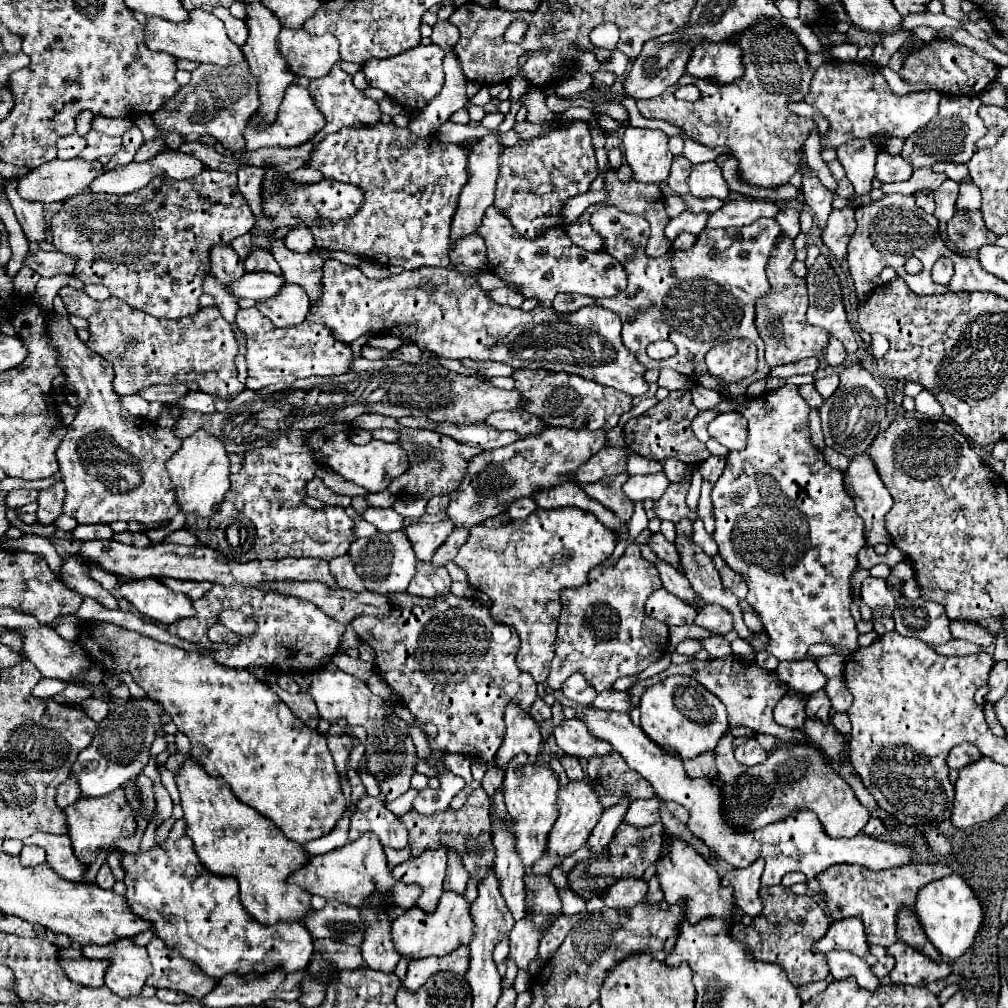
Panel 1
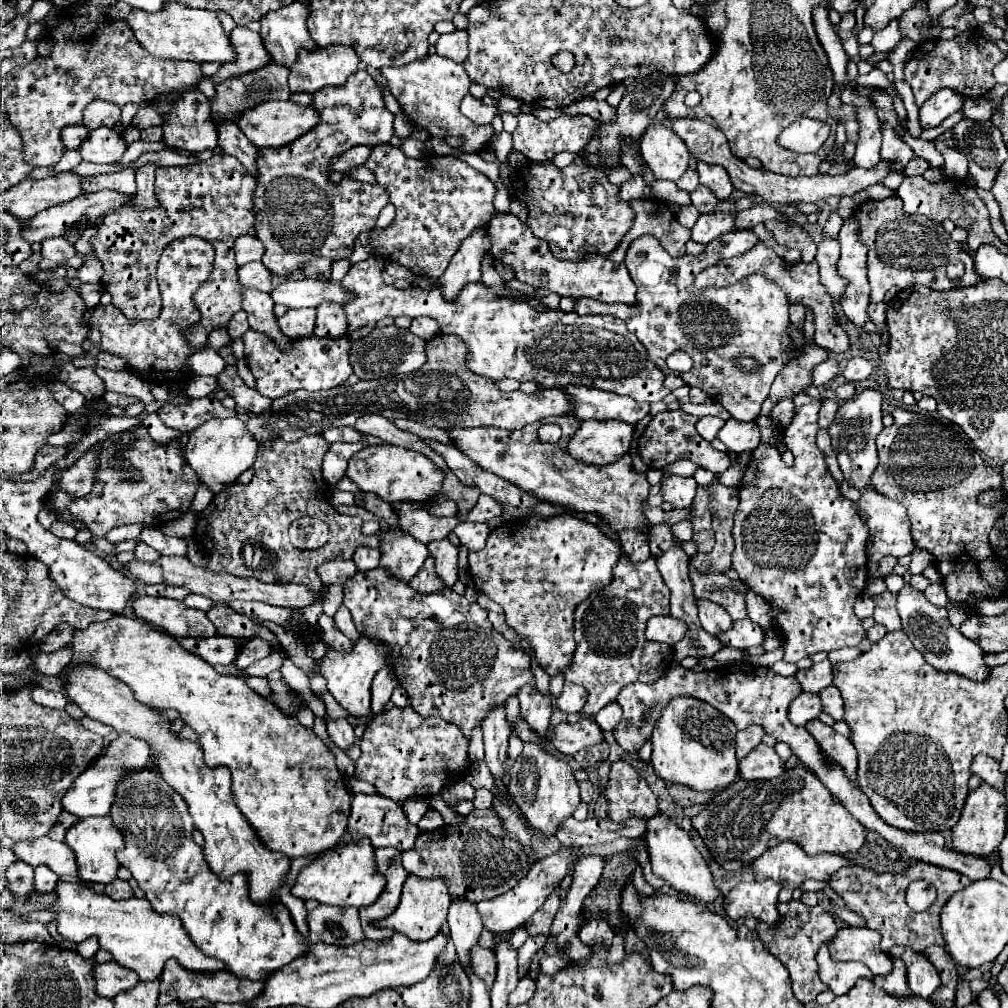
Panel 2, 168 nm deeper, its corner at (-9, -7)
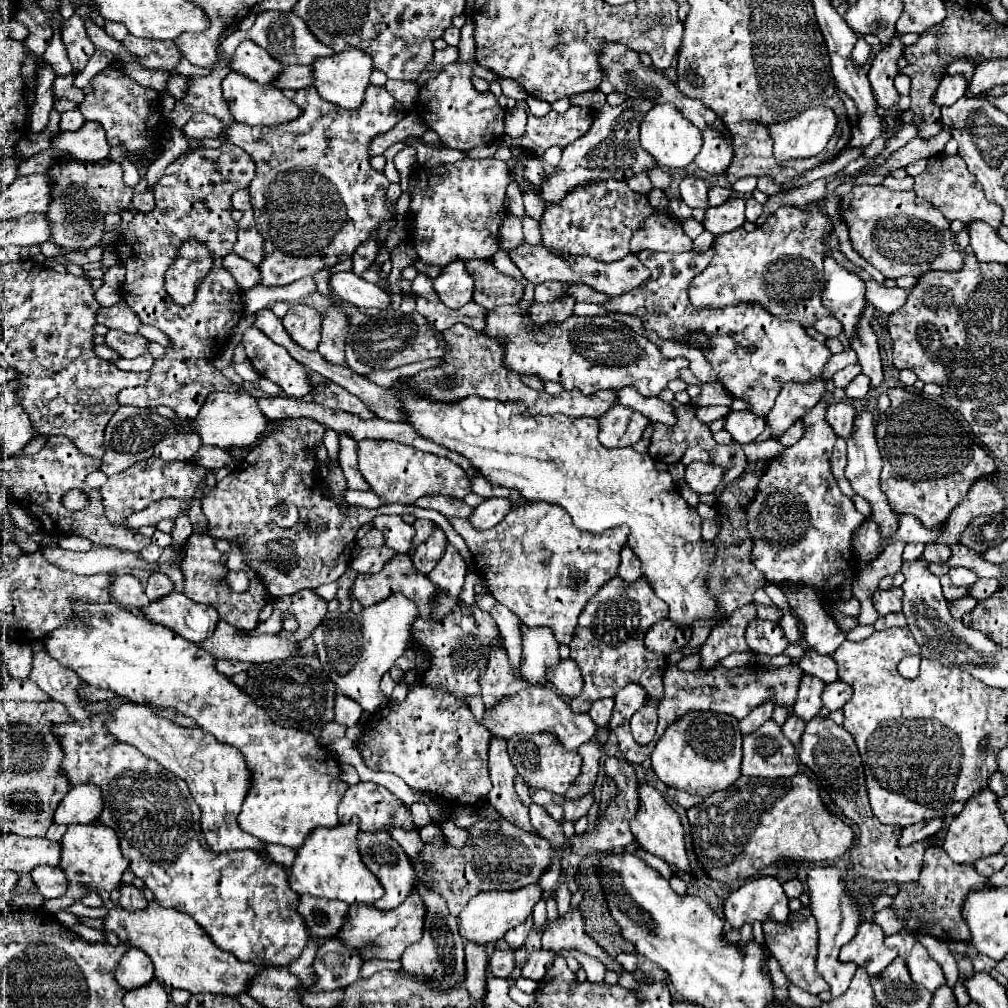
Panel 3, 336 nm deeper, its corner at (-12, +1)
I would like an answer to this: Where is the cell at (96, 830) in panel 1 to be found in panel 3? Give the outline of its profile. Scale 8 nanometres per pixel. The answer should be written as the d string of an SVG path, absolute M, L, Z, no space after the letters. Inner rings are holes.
M98 821L86 823L86 825L70 825L62 837L62 861L60 861L60 869L66 873L68 883L70 883L70 889L68 889L70 901L64 901L64 897L52 899L52 901L44 903L46 911L56 913L64 907L70 907L74 901L78 901L82 897L80 885L88 885L94 891L112 891L114 887L118 887L120 877L126 867L128 867L128 861L120 853L118 835L114 835L114 831L110 831L110 827L106 827Z

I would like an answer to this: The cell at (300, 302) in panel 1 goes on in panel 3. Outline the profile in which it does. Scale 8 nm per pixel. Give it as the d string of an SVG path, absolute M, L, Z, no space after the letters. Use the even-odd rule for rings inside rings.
M298 305L286 313L282 319L284 329L288 335L304 349L316 349L320 341L320 321L322 317L316 313L316 309L308 305Z

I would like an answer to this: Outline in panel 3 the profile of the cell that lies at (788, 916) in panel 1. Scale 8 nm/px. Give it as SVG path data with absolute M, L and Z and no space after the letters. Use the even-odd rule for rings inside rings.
M802 907L800 911L792 911L786 919L786 923L774 923L766 921L764 925L764 939L766 947L772 953L772 957L780 963L784 975L802 991L810 995L820 995L822 991L828 991L822 975L818 975L814 961L816 961L816 947L818 947L818 927L812 911L808 907Z

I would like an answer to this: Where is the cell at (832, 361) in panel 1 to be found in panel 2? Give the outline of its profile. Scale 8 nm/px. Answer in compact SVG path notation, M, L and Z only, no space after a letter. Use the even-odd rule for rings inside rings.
M757 241L755 247L751 247L747 253L739 255L739 257L731 257L731 259L723 259L717 265L707 267L705 271L701 271L695 277L695 287L697 289L709 289L709 287L729 287L739 283L741 279L753 275L753 273L761 273L763 277L767 277L769 281L777 283L783 293L787 295L787 301L793 305L805 305L807 309L813 311L813 321L815 321L815 343L819 347L823 347L825 351L831 353L843 353L849 349L849 337L845 333L845 329L837 323L837 313L835 307L831 303L831 297L827 295L827 291L823 291L823 285L819 283L819 271L817 271L817 263L797 263L797 265L785 265L785 261L771 249L765 247L763 241Z

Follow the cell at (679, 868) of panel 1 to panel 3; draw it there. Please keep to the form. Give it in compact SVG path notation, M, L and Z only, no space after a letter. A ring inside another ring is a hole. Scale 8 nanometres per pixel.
M644 783L638 789L638 793L640 793L640 809L630 823L630 831L634 833L638 845L642 849L646 849L648 853L664 859L666 863L670 863L670 865L674 865L674 867L678 867L686 873L692 873L690 857L688 857L688 851L686 851L686 841L684 841L684 827L680 823L678 813L666 803L666 799L662 797L662 793L658 789Z

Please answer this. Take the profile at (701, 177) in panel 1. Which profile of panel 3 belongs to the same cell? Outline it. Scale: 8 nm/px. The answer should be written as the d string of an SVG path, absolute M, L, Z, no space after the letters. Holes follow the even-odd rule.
M706 129L702 133L702 141L702 149L696 155L694 163L710 175L724 175L726 167L730 165L730 159L734 157L730 141L712 129Z

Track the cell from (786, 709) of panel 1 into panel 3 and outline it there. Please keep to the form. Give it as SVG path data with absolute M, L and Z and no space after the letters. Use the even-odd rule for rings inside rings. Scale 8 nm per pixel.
M804 675L794 703L794 715L798 715L804 721L810 721L812 717L816 717L822 707L822 699L820 699L822 689L824 689L824 683L820 679L812 675Z

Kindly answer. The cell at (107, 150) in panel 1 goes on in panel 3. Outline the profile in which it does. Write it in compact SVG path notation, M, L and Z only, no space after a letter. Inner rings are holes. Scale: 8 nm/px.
M86 121L78 131L60 131L52 141L52 147L66 151L80 161L100 161L106 159L110 151L102 125L94 121Z

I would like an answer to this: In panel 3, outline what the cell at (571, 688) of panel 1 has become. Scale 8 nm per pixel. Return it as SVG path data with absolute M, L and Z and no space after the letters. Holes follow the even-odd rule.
M566 659L566 661L560 661L554 669L548 671L548 679L554 683L554 687L558 689L558 693L564 697L564 699L574 699L580 695L584 683L582 683L582 675L580 675L580 669L578 665L572 661L572 659Z

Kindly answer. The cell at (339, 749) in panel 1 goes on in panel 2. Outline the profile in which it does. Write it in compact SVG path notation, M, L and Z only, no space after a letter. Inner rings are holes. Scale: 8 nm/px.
M335 719L335 721L327 721L327 731L329 731L329 737L335 745L339 745L341 749L347 749L353 745L355 737L353 737L353 727L347 719Z

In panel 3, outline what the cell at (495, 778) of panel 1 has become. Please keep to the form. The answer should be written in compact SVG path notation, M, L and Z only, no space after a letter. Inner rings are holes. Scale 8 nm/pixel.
M496 647L496 659L488 659L488 669L480 677L482 699L486 707L494 707L498 699L508 699L522 691L528 683L524 679L512 677L512 669L508 665L508 655L504 647Z

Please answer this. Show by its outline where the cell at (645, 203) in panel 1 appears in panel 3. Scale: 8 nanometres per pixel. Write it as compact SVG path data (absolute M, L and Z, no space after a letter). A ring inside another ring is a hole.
M652 213L646 223L634 231L630 241L630 251L640 253L644 249L650 251L666 251L666 253L684 253L692 251L692 239L684 233L682 223L666 213Z

